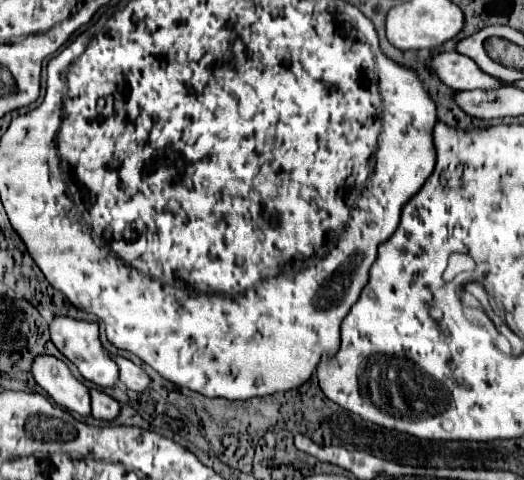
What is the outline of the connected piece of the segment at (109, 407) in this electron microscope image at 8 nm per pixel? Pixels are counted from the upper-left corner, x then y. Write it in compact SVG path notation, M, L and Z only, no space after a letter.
M89 389L89 395L91 395L91 415L95 419L111 421L119 415L119 403L107 393L101 393L99 389Z

